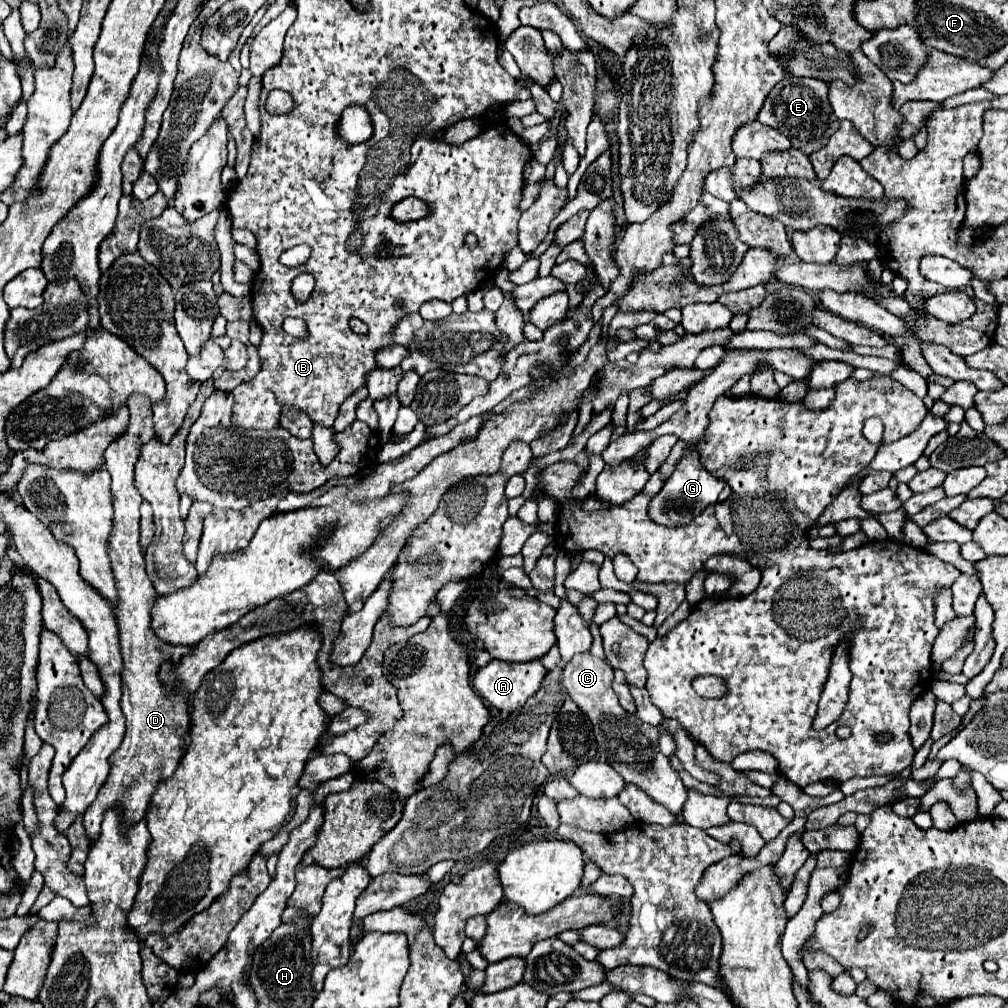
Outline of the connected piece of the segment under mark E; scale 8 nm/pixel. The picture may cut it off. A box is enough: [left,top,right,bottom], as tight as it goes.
[757,77,839,155]

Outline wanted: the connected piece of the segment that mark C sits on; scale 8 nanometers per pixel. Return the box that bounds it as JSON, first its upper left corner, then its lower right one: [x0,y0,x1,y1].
[561,653,687,819]

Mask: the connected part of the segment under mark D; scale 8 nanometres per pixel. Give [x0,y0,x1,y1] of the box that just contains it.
[83,395,189,841]

